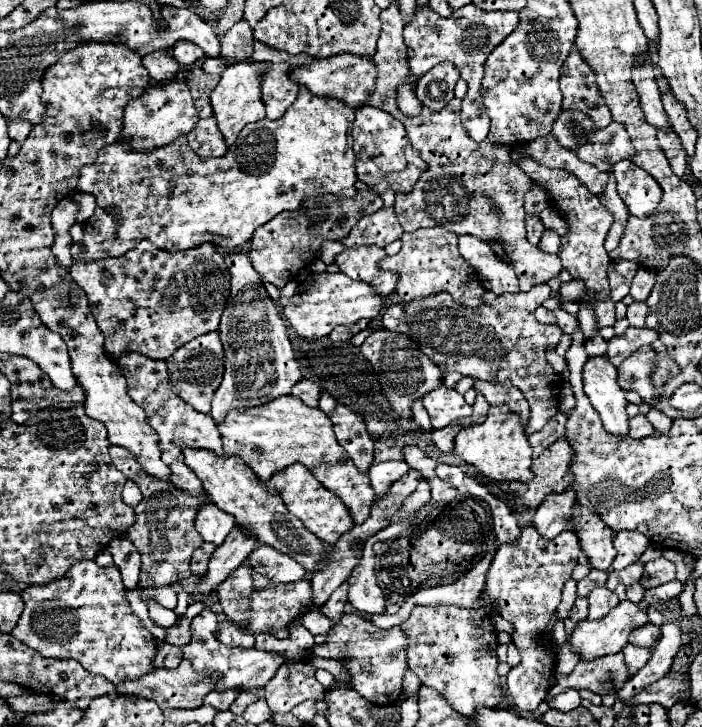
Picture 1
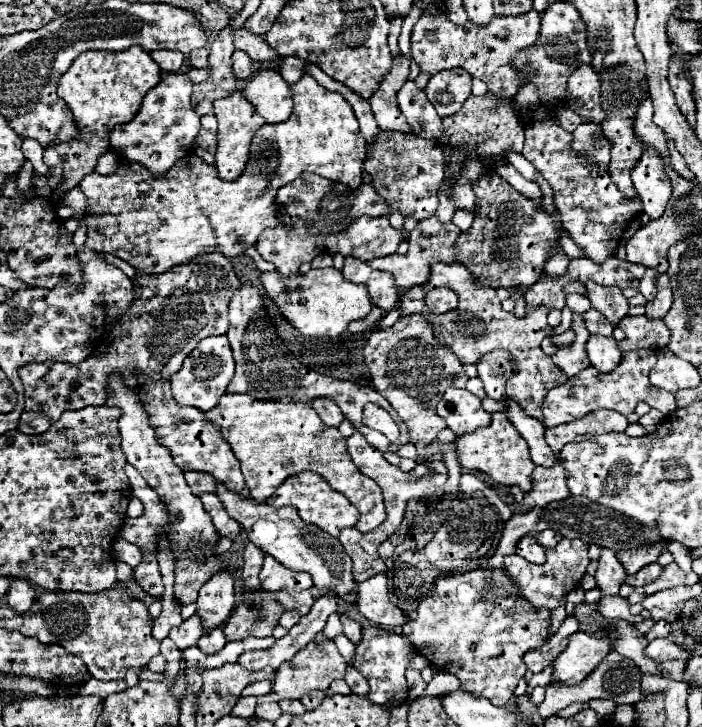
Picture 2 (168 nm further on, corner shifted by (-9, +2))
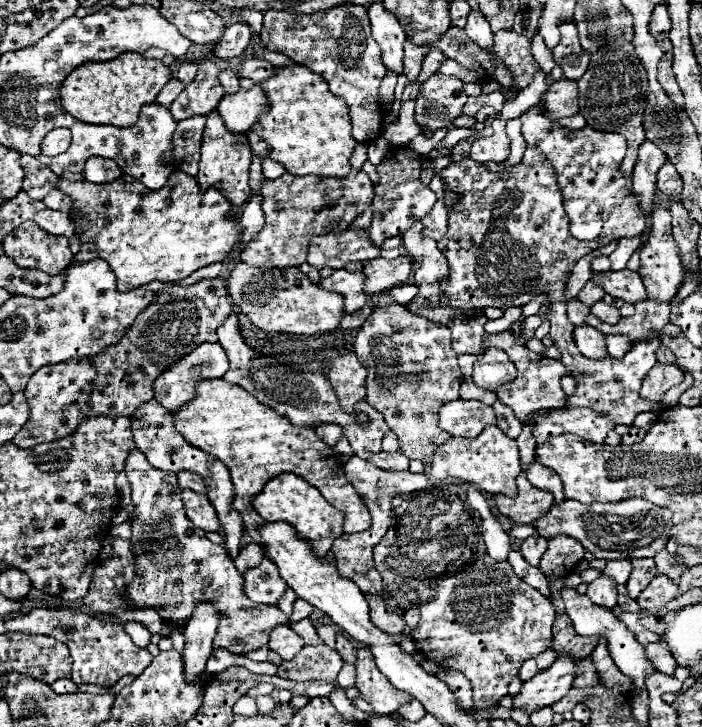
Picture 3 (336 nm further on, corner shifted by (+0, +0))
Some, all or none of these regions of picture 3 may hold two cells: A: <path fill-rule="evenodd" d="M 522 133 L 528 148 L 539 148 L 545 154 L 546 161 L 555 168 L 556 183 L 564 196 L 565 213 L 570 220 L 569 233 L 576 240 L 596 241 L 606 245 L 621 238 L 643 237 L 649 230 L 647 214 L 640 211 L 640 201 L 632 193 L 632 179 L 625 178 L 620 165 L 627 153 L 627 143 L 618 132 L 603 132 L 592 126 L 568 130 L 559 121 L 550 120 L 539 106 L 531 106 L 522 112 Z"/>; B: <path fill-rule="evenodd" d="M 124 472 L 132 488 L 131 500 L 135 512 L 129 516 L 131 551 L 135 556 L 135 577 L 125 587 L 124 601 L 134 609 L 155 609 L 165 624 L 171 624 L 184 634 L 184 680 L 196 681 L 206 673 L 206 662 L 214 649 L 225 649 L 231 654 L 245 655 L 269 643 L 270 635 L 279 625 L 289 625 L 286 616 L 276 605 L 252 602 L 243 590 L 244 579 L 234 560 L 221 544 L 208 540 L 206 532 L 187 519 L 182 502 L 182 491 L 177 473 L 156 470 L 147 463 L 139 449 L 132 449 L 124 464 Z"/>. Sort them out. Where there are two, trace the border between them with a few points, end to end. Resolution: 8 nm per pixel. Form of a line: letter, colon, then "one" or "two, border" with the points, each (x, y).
A: one
B: two, border (183, 629), (199, 602), (210, 603), (219, 616), (212, 640), (213, 649)

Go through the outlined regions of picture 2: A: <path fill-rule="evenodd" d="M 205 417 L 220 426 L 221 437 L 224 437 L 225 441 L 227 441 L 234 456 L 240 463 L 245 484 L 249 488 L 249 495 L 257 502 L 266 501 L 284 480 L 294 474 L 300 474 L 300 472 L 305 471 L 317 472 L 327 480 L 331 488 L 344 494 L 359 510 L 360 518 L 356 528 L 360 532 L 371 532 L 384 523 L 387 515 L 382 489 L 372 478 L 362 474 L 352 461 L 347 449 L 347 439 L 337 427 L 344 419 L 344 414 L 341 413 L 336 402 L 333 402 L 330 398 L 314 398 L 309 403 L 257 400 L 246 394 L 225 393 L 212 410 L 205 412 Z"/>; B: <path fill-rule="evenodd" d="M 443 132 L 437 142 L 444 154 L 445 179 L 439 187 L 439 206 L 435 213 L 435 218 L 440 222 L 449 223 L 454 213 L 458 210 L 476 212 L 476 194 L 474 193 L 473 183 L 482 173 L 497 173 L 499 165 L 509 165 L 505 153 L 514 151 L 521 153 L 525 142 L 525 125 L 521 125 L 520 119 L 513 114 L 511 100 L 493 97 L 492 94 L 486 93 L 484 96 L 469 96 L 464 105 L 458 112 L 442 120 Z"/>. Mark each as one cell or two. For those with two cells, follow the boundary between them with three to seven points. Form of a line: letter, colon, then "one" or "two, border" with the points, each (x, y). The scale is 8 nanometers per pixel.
A: two, border (310, 403), (311, 407), (325, 424), (336, 427)
B: one

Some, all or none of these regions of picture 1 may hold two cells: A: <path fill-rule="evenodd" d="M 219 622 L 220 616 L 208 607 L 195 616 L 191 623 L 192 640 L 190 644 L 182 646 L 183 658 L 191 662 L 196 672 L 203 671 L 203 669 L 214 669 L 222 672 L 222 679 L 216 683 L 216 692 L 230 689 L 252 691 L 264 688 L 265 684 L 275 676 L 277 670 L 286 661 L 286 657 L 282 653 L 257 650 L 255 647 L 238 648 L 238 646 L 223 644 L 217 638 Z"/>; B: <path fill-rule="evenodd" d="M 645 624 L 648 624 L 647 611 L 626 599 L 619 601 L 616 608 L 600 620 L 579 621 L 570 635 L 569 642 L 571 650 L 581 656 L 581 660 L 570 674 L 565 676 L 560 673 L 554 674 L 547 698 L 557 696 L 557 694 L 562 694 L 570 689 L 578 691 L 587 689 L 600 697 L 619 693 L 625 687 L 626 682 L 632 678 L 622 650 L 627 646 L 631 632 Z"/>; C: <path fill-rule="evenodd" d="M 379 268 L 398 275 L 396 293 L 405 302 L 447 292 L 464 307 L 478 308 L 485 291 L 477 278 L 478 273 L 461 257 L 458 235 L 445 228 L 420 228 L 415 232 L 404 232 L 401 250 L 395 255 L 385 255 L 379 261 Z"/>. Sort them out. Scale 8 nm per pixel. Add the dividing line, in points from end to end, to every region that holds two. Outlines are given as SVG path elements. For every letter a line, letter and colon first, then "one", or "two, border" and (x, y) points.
A: one
B: two, border (621, 652), (603, 655), (600, 658), (589, 661), (587, 659), (581, 660)
C: one

